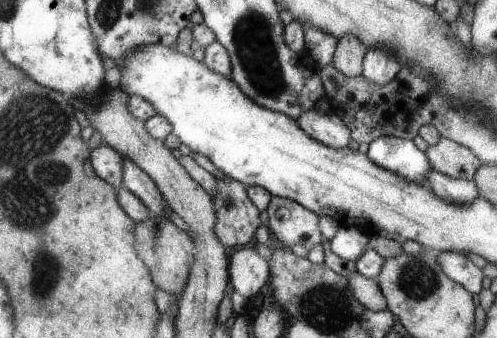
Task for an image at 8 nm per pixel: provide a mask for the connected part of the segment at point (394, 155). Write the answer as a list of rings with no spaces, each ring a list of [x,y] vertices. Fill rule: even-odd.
[[[378,137],[368,145],[365,152],[370,160],[416,184],[425,184],[432,172],[428,155],[420,150],[413,140],[396,137]]]

